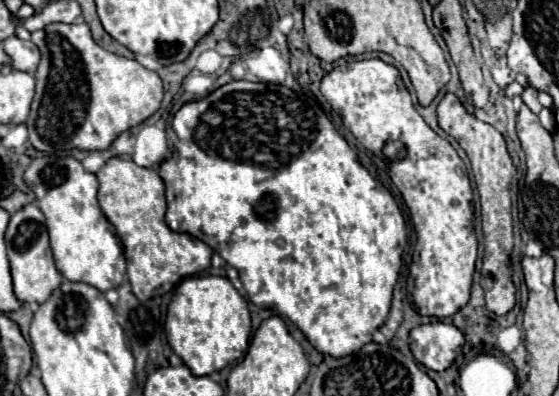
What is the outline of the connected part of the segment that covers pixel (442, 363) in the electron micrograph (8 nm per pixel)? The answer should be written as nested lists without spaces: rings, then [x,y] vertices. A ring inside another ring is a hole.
[[[438,321],[414,327],[408,343],[418,363],[432,371],[444,371],[458,357],[464,345],[464,335],[454,325]]]

